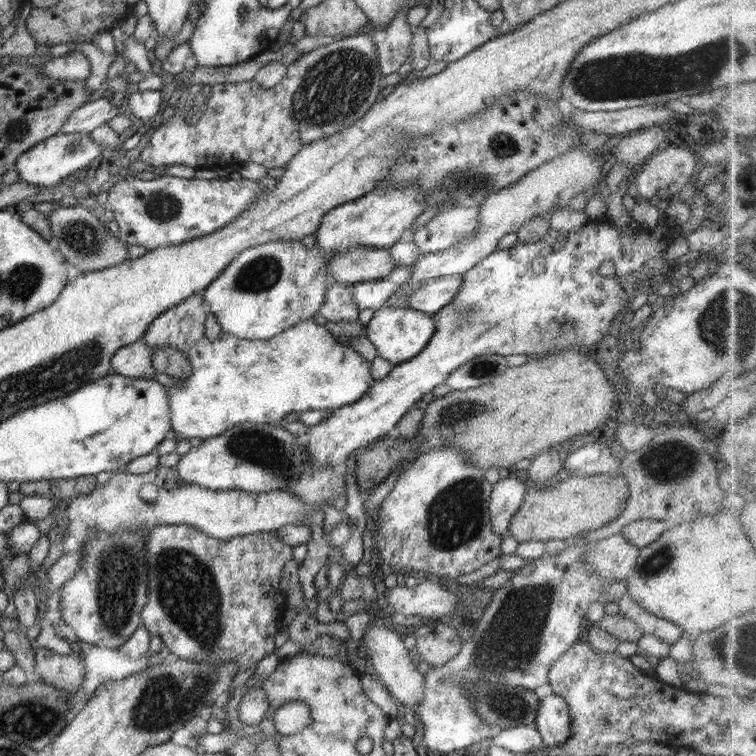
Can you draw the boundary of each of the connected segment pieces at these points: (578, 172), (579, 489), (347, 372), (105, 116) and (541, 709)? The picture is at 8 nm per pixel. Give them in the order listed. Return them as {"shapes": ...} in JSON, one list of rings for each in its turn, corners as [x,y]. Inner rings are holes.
{"shapes":[[[[574,148],[572,151],[562,154],[560,158],[554,158],[552,162],[532,170],[524,178],[520,178],[516,184],[488,194],[488,198],[484,198],[484,202],[478,208],[476,232],[470,238],[457,244],[456,247],[446,248],[437,253],[421,254],[414,263],[409,280],[390,295],[385,306],[406,309],[406,296],[410,296],[414,290],[418,290],[424,282],[440,276],[466,275],[473,266],[497,250],[498,243],[505,234],[517,232],[528,219],[541,216],[554,205],[568,205],[568,201],[572,201],[572,198],[584,189],[601,184],[603,182],[602,173],[606,173],[611,163],[602,164],[599,155]]],[[[623,474],[570,476],[562,482],[555,480],[548,486],[529,485],[524,503],[510,522],[508,534],[520,544],[536,540],[566,540],[580,532],[596,531],[614,522],[625,510],[628,497],[629,483]]],[[[313,319],[300,321],[288,330],[268,340],[244,340],[224,333],[222,338],[210,341],[206,335],[190,347],[186,358],[192,366],[192,374],[181,379],[180,386],[168,388],[172,433],[189,438],[214,438],[230,426],[254,422],[278,424],[291,412],[339,409],[358,402],[370,390],[373,378],[368,362],[352,345],[344,345],[324,326]]],[[[100,95],[94,101],[84,103],[70,114],[66,123],[60,128],[61,134],[83,133],[90,134],[92,130],[106,124],[120,113],[118,102],[111,102]]],[[[558,694],[540,699],[534,722],[545,747],[560,746],[570,738],[569,706]]]]}

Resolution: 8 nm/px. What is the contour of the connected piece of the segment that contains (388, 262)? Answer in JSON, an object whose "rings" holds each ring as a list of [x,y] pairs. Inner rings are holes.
{"rings":[[[352,246],[346,252],[332,254],[332,260],[327,262],[336,282],[343,285],[355,285],[356,283],[378,281],[388,277],[396,268],[396,261],[392,259],[389,249],[372,248],[372,246]]]}

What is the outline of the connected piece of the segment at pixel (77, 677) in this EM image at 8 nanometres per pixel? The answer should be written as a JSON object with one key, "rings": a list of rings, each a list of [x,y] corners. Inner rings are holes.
{"rings":[[[46,647],[36,649],[34,654],[37,682],[55,686],[71,696],[84,682],[84,662],[78,654],[62,655]]]}

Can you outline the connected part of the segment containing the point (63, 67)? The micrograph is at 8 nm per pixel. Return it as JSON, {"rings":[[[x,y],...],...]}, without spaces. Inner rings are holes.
{"rings":[[[73,46],[64,56],[45,59],[40,66],[43,74],[48,75],[48,78],[54,78],[54,80],[84,82],[91,74],[91,65],[87,57],[81,50]]]}

